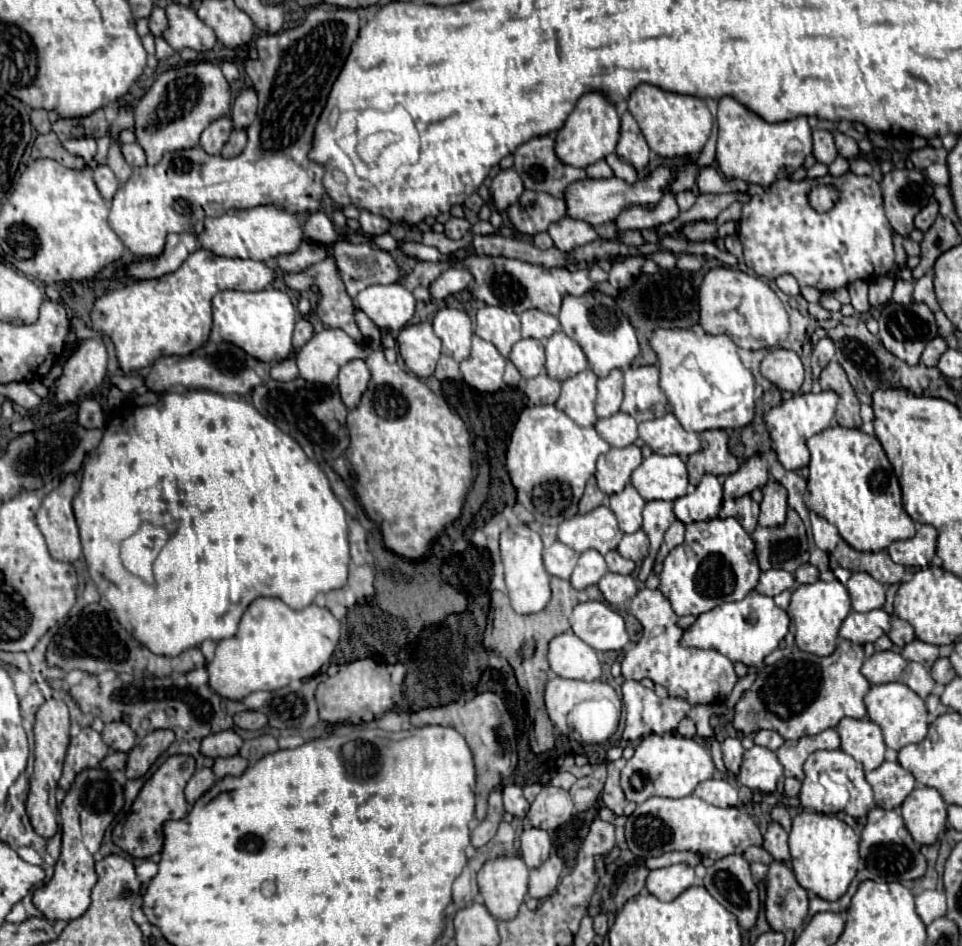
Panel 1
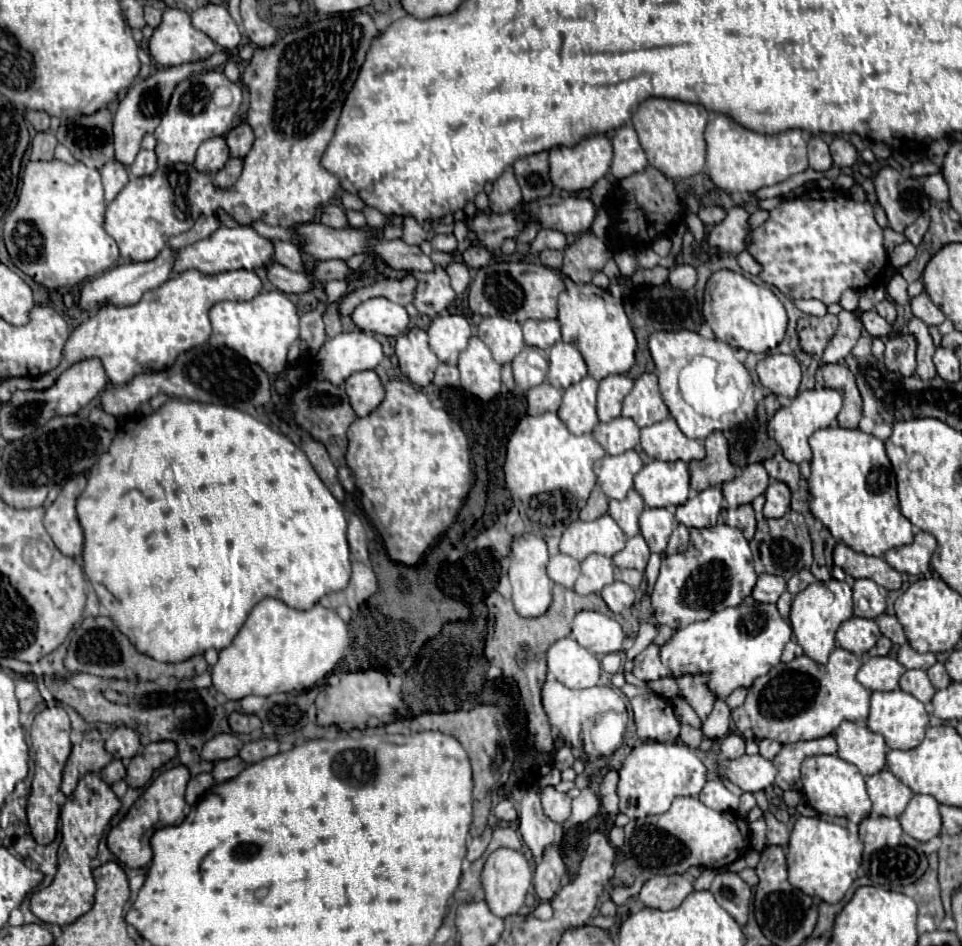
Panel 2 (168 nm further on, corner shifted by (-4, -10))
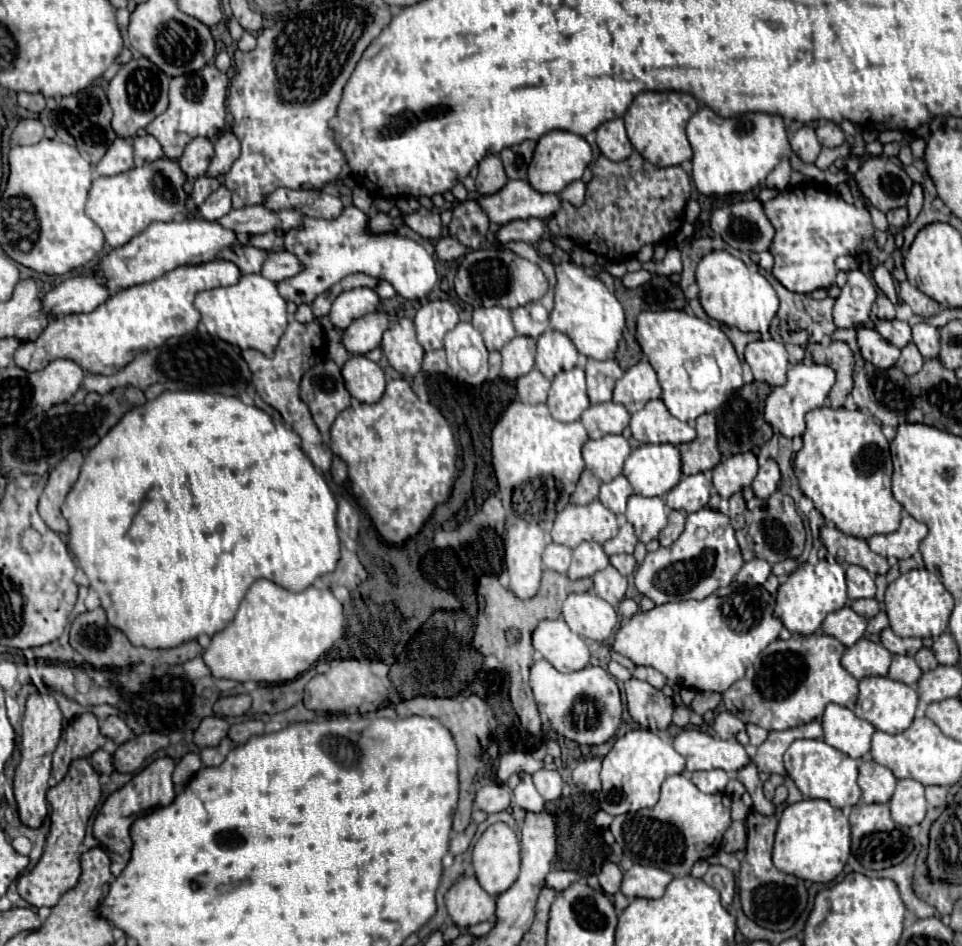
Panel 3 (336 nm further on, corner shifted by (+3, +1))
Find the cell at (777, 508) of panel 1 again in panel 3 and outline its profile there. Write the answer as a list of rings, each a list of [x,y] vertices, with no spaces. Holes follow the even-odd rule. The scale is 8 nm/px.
[[[764,459],[760,469],[758,469],[758,475],[756,475],[754,483],[752,483],[754,495],[760,497],[760,499],[770,497],[778,489],[778,483],[780,483],[778,463],[774,459]]]

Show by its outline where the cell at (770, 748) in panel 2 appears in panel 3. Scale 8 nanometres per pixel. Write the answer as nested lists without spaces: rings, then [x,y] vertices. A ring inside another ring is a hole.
[[[746,725],[746,731],[748,731],[748,737],[750,737],[750,745],[754,745],[754,747],[762,745],[768,737],[768,731],[758,727],[758,725]]]

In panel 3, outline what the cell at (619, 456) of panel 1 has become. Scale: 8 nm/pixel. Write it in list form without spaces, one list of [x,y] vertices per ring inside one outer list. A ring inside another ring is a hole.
[[[608,435],[598,441],[588,441],[582,447],[586,467],[604,483],[622,475],[624,461],[630,455],[630,443],[622,435]]]

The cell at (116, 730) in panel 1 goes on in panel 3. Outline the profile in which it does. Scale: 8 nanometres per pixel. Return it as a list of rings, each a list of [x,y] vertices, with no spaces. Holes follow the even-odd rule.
[[[108,717],[102,725],[100,725],[100,733],[108,739],[112,739],[116,745],[126,743],[128,739],[132,739],[132,729],[120,719],[120,717]]]

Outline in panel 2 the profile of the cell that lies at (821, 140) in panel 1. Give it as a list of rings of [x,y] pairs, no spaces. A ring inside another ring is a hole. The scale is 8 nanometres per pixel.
[[[813,136],[809,140],[807,148],[809,148],[809,168],[813,168],[817,172],[825,172],[831,168],[833,160],[829,154],[829,146],[819,136]]]

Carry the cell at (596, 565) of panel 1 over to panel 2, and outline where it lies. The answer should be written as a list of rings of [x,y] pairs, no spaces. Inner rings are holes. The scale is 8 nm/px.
[[[591,554],[581,562],[581,576],[575,582],[577,594],[597,594],[603,586],[613,582],[613,564],[611,558]]]

